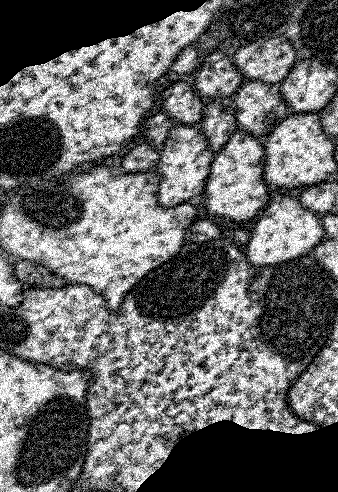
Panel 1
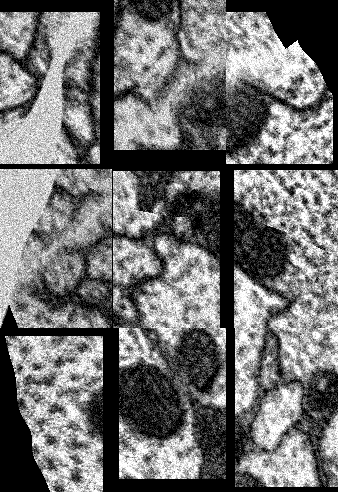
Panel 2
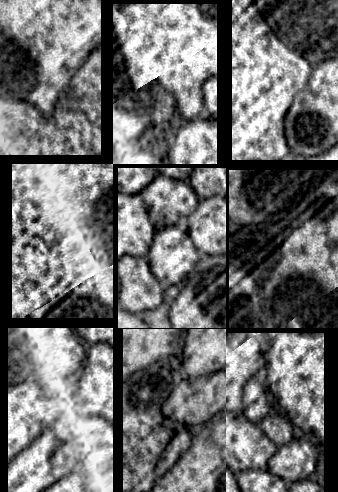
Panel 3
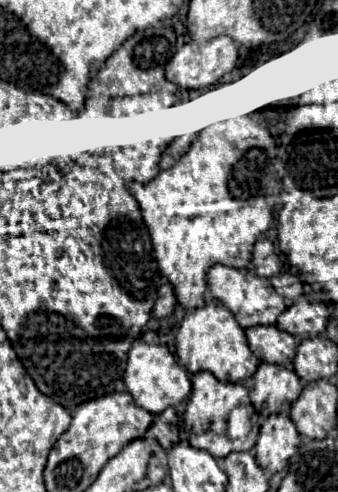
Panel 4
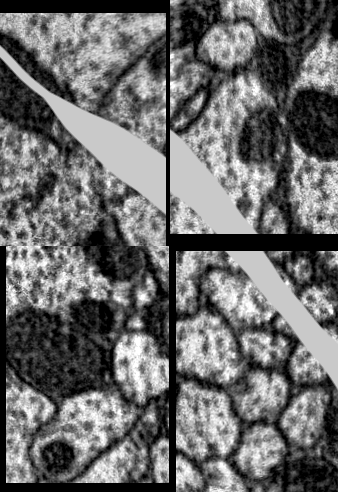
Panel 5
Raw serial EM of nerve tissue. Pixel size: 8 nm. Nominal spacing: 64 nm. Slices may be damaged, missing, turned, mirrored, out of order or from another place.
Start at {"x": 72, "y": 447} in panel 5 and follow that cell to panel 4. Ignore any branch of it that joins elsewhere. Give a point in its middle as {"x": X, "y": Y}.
{"x": 100, "y": 429}

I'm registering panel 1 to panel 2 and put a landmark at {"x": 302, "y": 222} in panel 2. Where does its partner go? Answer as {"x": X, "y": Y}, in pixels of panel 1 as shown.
{"x": 170, "y": 367}

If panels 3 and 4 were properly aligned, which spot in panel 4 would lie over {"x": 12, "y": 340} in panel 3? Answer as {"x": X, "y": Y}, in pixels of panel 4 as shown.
{"x": 103, "y": 354}

